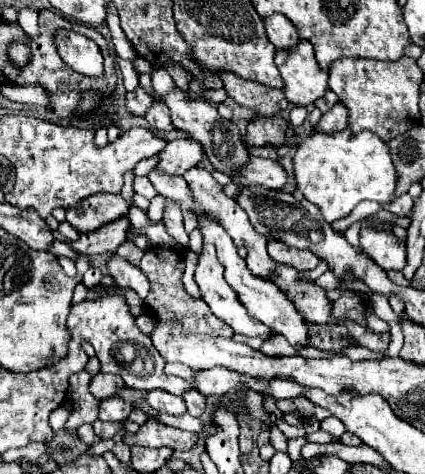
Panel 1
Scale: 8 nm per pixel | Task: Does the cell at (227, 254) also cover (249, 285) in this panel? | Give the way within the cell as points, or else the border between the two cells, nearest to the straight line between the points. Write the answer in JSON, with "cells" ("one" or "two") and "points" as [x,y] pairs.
{"cells":"one","points":[[245,276]]}

